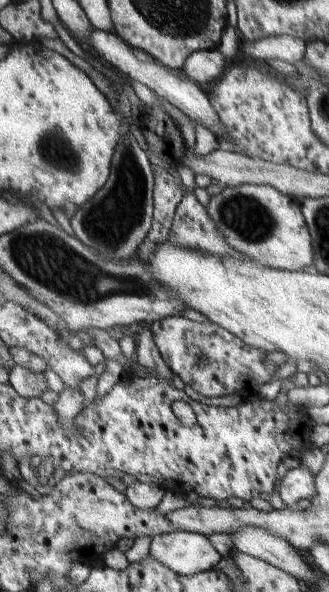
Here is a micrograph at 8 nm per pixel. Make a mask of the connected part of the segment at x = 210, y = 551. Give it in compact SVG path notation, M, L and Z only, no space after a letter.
M173 531L155 535L150 555L181 575L194 575L215 568L223 558L211 544L208 535Z

